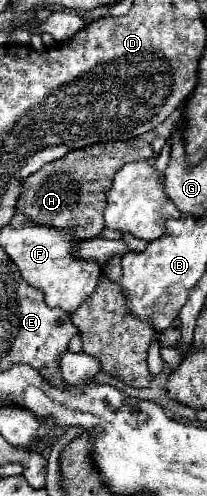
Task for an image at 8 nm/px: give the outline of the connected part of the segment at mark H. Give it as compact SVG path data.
M141 138L117 140L117 142L99 142L93 146L71 150L67 156L45 164L39 172L25 178L21 184L17 212L25 214L37 224L47 224L55 228L75 230L75 236L81 240L91 240L103 230L103 210L107 202L107 192L113 184L115 172L135 160L153 158L151 144Z

